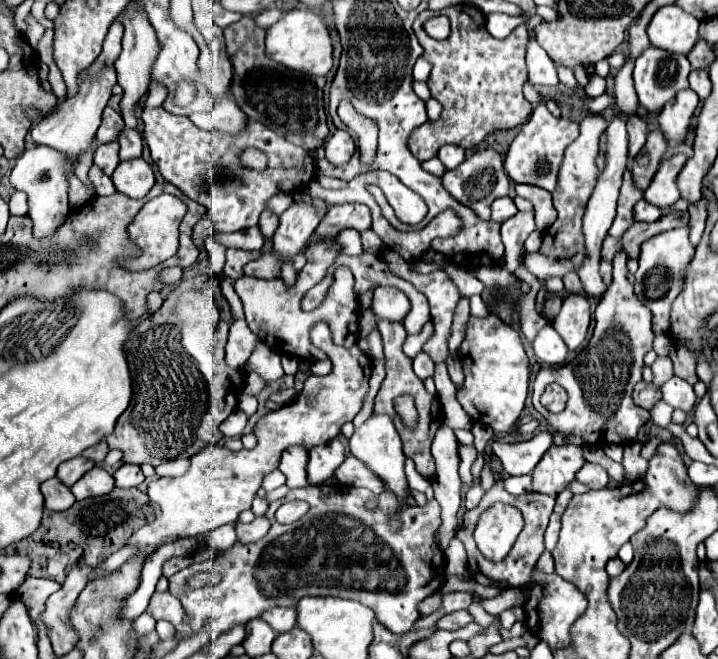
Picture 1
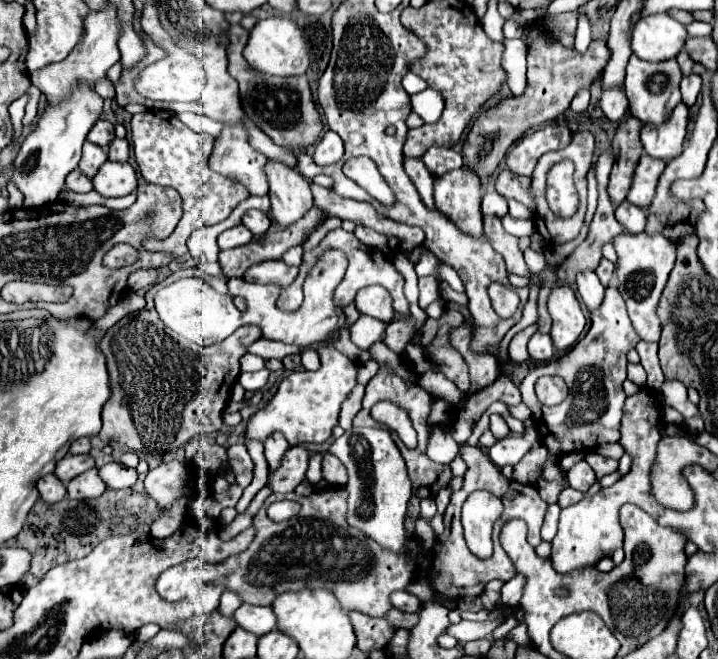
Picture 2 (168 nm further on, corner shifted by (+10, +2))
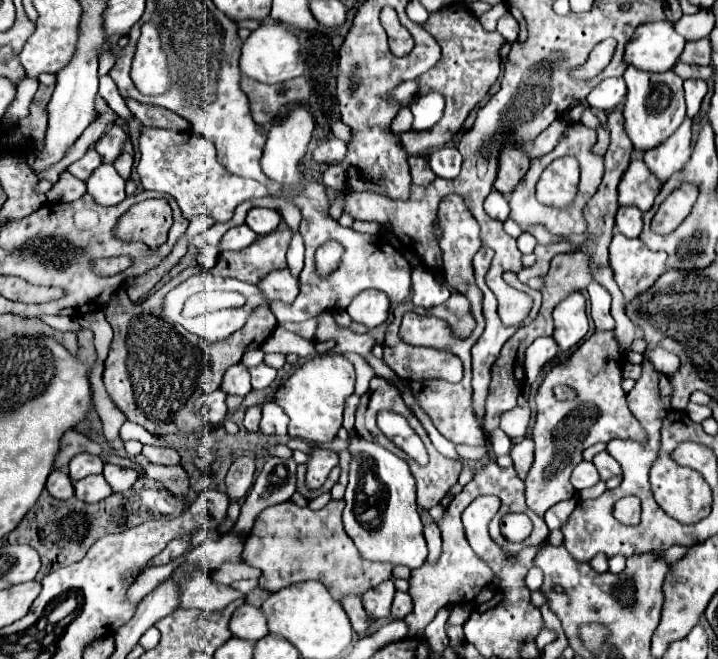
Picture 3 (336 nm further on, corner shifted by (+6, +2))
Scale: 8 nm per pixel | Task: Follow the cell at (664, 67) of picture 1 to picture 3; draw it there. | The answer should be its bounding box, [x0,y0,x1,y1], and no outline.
[623,68,685,152]

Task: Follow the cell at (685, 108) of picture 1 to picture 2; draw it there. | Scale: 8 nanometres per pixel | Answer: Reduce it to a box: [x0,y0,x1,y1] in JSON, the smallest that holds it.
[641,102,687,160]

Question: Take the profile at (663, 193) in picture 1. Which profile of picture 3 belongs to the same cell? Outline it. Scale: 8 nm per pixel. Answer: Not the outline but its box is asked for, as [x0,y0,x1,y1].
[619,156,661,212]

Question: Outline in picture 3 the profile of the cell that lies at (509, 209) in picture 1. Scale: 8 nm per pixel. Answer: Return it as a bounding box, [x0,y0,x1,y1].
[485,190,509,222]

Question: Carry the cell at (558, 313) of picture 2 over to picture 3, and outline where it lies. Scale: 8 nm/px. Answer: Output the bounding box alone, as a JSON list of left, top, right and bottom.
[553,292,589,352]

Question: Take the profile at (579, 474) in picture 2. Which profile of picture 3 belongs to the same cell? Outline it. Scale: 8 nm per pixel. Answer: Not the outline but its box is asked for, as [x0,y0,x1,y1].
[571,462,599,490]

